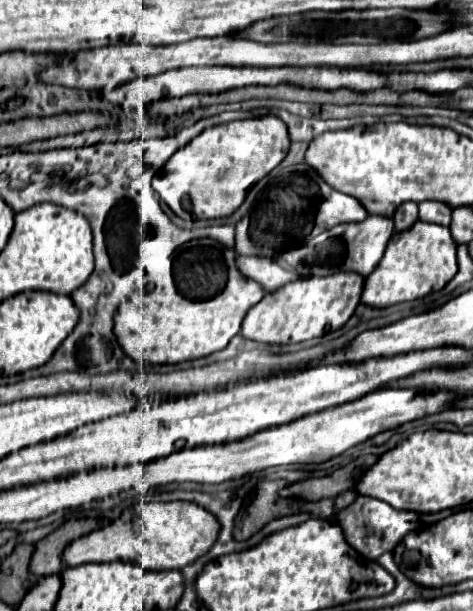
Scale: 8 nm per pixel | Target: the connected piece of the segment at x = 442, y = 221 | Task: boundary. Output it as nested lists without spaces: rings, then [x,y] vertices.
[[[420,204],[420,220],[430,222],[430,224],[440,224],[440,226],[448,226],[450,224],[450,208],[444,208],[444,204]]]

